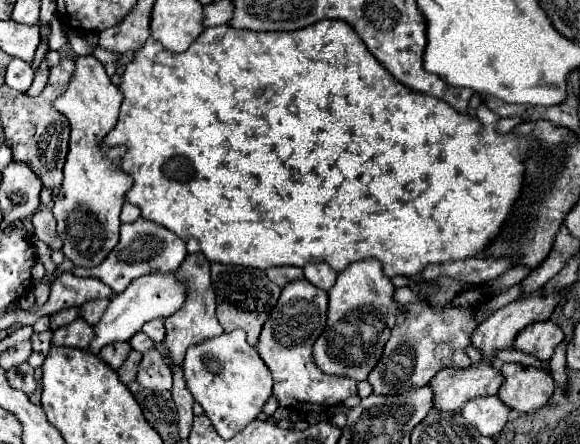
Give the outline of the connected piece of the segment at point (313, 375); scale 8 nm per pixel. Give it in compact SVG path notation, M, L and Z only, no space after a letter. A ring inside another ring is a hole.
M304 278L284 286L278 304L268 316L260 334L258 352L272 372L274 396L278 398L280 406L286 406L296 412L312 412L312 410L322 412L330 406L342 404L346 398L356 394L354 380L350 380L348 376L324 374L314 364L312 348L326 326L326 316L328 316L328 292L314 288L314 284L310 284Z

